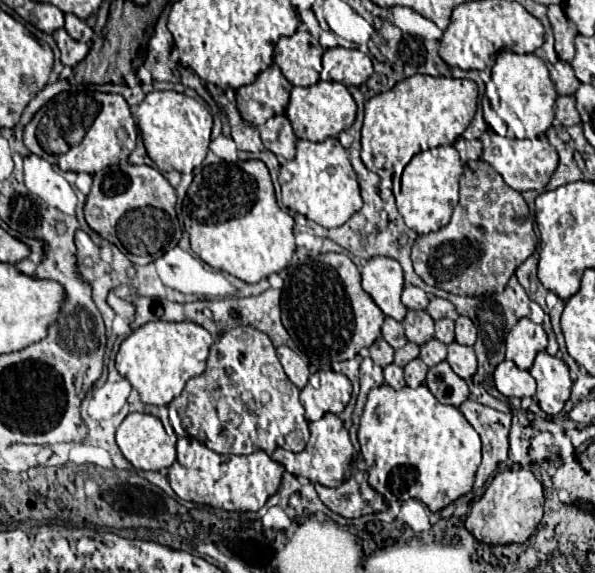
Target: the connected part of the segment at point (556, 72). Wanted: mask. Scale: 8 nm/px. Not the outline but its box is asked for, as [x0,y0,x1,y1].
[549,60,579,94]

